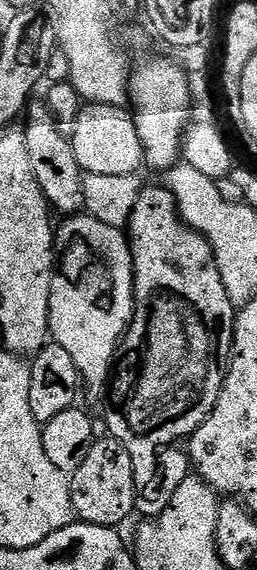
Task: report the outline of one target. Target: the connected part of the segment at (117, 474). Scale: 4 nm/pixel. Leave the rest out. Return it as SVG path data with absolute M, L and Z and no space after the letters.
M95 442L88 457L84 457L84 465L80 465L80 469L69 476L70 496L74 514L81 522L118 529L129 515L135 514L136 477L132 457L128 457L121 443L105 442Z

